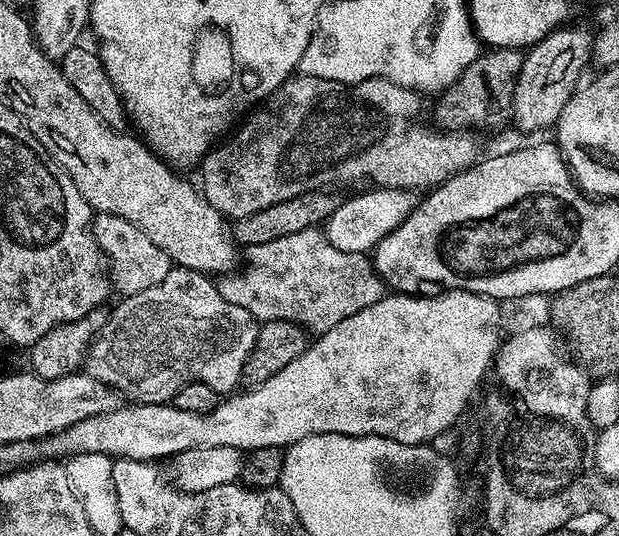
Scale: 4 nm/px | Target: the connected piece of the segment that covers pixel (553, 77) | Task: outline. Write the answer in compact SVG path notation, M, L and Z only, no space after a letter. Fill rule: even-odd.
M566 24L555 29L543 40L528 47L513 97L511 122L514 127L517 125L521 130L556 127L563 108L567 108L567 100L571 100L579 88L581 73L585 65L590 65L593 56L594 31L585 26L573 25Z

